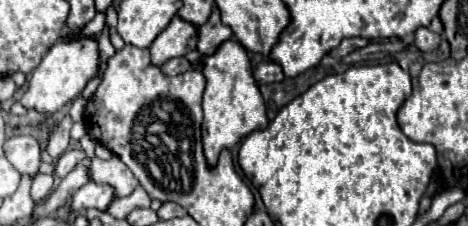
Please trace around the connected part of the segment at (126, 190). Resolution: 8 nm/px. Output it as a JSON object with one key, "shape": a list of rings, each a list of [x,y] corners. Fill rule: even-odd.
{"shape":[[[112,156],[110,160],[92,160],[92,180],[100,184],[110,184],[116,198],[132,194],[132,190],[138,186],[138,180],[118,156]]]}

